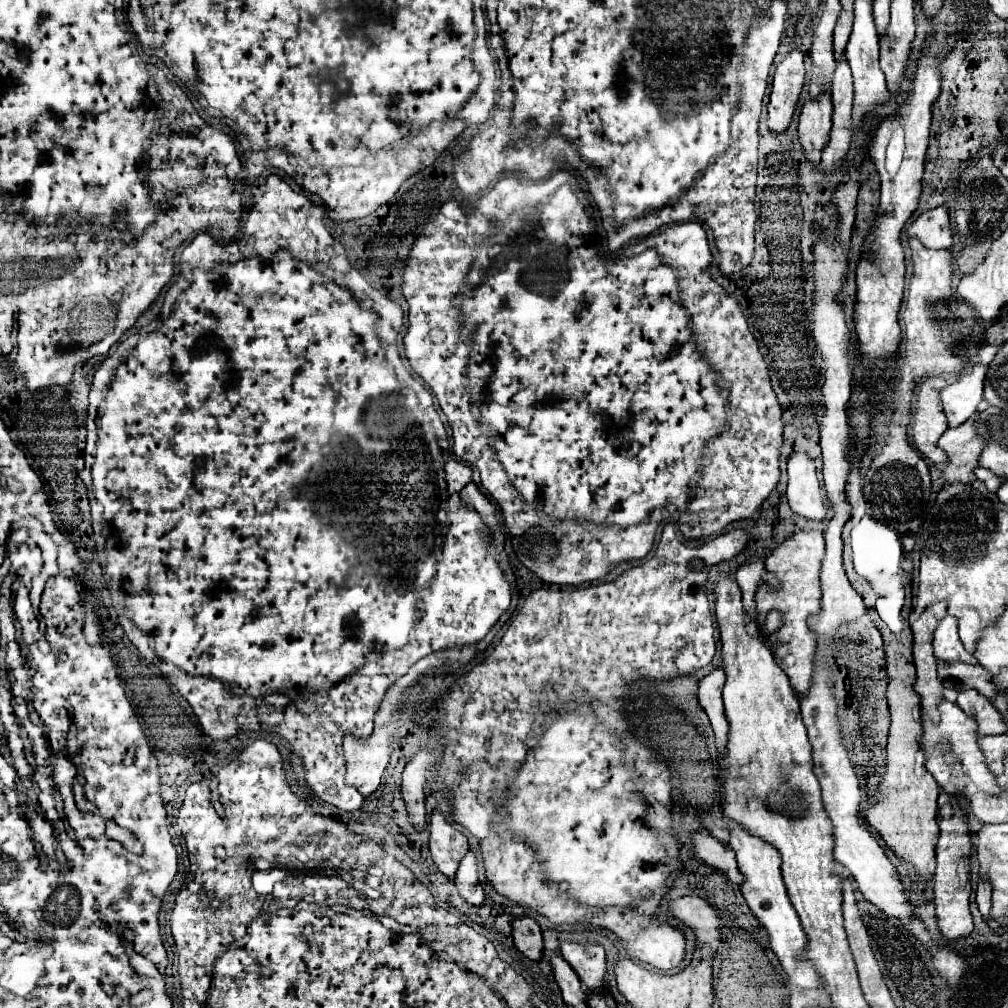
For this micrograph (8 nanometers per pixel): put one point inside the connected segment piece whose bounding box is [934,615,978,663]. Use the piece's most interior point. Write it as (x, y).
(947, 646)

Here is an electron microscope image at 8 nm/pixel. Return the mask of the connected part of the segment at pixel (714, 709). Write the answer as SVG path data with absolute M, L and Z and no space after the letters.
M714 669L710 675L706 675L700 685L698 685L698 699L700 705L704 707L706 715L710 717L714 735L716 735L716 747L718 747L718 757L726 753L726 737L728 737L728 721L724 715L724 705L722 705L722 687L726 681L724 669Z

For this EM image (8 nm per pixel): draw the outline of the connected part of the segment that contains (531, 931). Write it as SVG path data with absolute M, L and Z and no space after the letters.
M522 917L522 919L514 919L512 925L512 935L514 935L514 945L516 949L526 955L532 961L540 961L542 957L542 933L538 923L532 917Z

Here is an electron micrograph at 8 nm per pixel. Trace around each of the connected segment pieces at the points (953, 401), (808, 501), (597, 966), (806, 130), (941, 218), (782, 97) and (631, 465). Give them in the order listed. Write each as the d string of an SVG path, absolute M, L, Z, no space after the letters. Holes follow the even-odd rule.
M974 365L968 373L960 375L956 383L948 385L940 393L950 427L962 425L966 419L970 419L976 413L978 403L982 401L984 375L986 369L982 365Z
M794 453L788 459L788 503L794 513L810 521L822 521L826 517L824 497L816 475L814 461L804 453Z
M564 943L560 947L560 953L574 967L588 991L602 991L606 985L606 955L600 945Z
M824 93L818 99L806 101L798 119L798 137L804 149L806 161L810 161L812 167L820 165L820 155L822 155L822 149L826 147L830 127L832 127L830 95Z
M940 205L924 211L910 227L908 237L918 237L930 249L950 249L952 247L952 227L948 219L948 207Z
M798 49L790 51L774 73L774 83L768 103L768 129L772 133L780 135L788 129L796 105L800 101L804 79L806 79L804 55Z
M560 169L546 182L539 185L539 191L533 191L536 187L522 189L522 181L515 181L516 178L514 177L502 179L500 183L496 183L496 185L494 185L494 189L490 191L490 195L482 195L480 199L476 199L474 209L470 209L470 217L466 217L466 209L462 207L462 203L460 203L460 201L456 201L456 199L446 201L446 203L440 207L440 213L436 215L436 219L432 219L432 221L426 225L424 233L422 233L422 235L414 241L414 247L412 247L412 251L410 251L410 255L408 255L408 261L406 261L406 269L404 269L404 277L402 277L402 285L400 285L400 287L402 287L404 297L406 297L408 305L410 305L410 311L408 311L410 327L408 327L408 333L404 335L404 351L406 351L406 357L408 357L410 365L412 365L412 369L414 369L414 371L416 371L416 373L418 373L418 375L420 375L420 377L422 377L422 379L430 385L430 389L432 389L432 391L434 391L434 395L438 397L440 409L444 411L444 415L446 415L446 419L448 419L448 423L450 423L450 427L452 427L452 441L454 441L452 449L454 449L456 457L460 457L462 461L466 461L466 463L470 463L470 465L476 465L476 467L478 467L482 487L486 489L486 493L488 493L488 495L492 495L492 499L496 501L496 505L498 505L498 509L500 509L502 523L504 523L504 527L506 527L506 531L508 531L508 535L510 535L510 543L512 543L512 547L514 547L514 553L516 553L518 557L528 557L528 555L530 555L530 557L534 559L534 563L522 563L522 565L526 565L530 571L534 571L534 573L536 573L540 579L544 579L546 583L558 583L558 585L580 585L580 583L586 583L586 581L594 581L594 579L600 579L600 577L604 577L606 573L610 573L610 569L612 569L614 565L622 563L622 561L632 561L632 559L642 559L642 557L646 557L646 555L650 553L650 549L652 549L652 541L650 541L650 527L648 527L648 525L644 525L644 527L642 527L642 522L649 521L655 509L668 505L668 503L670 503L670 505L674 505L674 507L678 507L680 511L684 511L684 509L688 507L688 509L686 509L686 513L682 513L682 515L680 515L680 529L682 529L682 535L684 535L686 539L700 539L700 537L708 537L708 535L712 535L712 533L720 533L726 525L730 525L730 523L734 523L734 521L748 519L748 517L756 515L756 513L760 511L760 507L762 507L764 499L766 499L766 497L768 497L768 495L776 489L776 485L778 485L778 481L780 481L780 447L782 447L782 429L784 429L784 423L782 423L782 407L780 407L780 403L778 403L778 399L776 399L776 393L774 393L774 389L772 389L772 385L770 385L768 363L764 361L764 357L762 357L762 353L760 353L760 349L758 349L758 343L756 343L756 339L754 339L754 335L752 335L752 331L750 331L750 327L748 327L746 315L742 313L742 309L740 309L740 305L738 305L736 297L732 297L730 293L726 293L726 291L724 291L724 287L722 287L722 285L718 285L718 283L712 279L710 271L708 271L708 267L710 267L710 263L712 263L712 253L710 253L710 247L708 247L708 239L706 239L706 231L704 231L704 227L702 227L700 223L682 223L682 225L672 225L672 227L664 228L659 232L659 234L653 234L648 237L649 246L654 247L654 249L646 249L646 251L644 251L644 253L640 253L640 255L624 257L624 259L618 259L618 261L612 261L612 259L600 259L600 257L598 257L598 253L590 251L590 233L592 233L590 219L588 219L588 215L586 215L586 211L584 211L584 203L578 199L570 187L571 177L574 177L573 173L566 169ZM470 223L474 223L474 225L478 223L478 229L474 229L474 235L472 235L472 231L470 231L470 241L472 241L472 247L474 247L474 251L472 251L472 265L474 265L474 267L478 267L478 269L480 269L480 273L482 273L482 277L484 277L484 279L482 279L482 283L478 283L478 285L470 285L469 282L466 281L466 273L470 271L470 255L468 255L468 249L466 249L466 237L468 237L468 227L466 227L466 225L470 225ZM656 249L658 249L658 253L664 257L664 261L666 261L666 263L670 263L674 269L672 269L670 265L662 263L662 259L660 259L660 255L656 253ZM459 312L462 317L460 341L471 341L471 343L460 343L460 341L458 341L458 325L460 325ZM690 321L692 321L694 335L698 337L698 349L702 349L702 355L704 355L710 363L708 363L708 361L700 355L700 351L696 349L696 339L694 339L694 335L692 335ZM466 377L468 377L468 391L470 391L470 399L472 399L474 403L478 403L478 409L480 409L480 425L482 425L482 427L478 425L478 409L474 409L474 405L470 405L470 399L468 399L468 393L466 393ZM696 473L700 476L700 482L696 485L696 487L694 487L694 495L692 495L692 501L690 501L692 479L696 477ZM512 483L514 483L514 487L518 489L518 493L520 493L520 495L522 495L528 503L526 503L526 501L522 501L522 497L516 493L516 489L512 487ZM556 519L560 519L560 521L562 521L562 519L574 519L574 521L562 521L562 523L560 523L560 531L558 531L558 523L556 523Z

